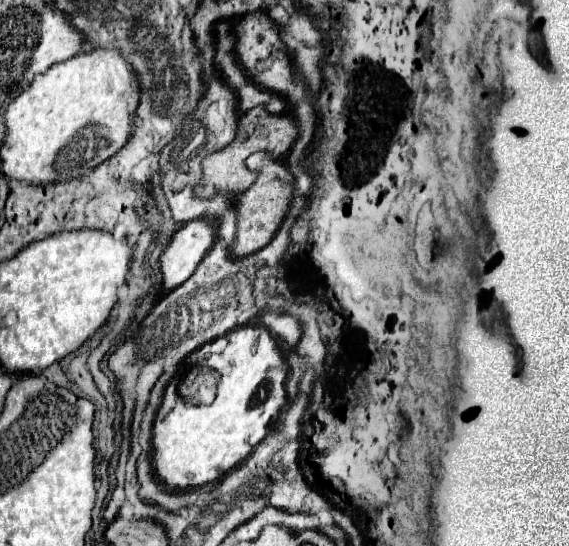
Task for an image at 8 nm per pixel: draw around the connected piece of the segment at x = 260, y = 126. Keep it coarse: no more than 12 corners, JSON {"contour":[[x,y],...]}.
{"contour":[[266,106],[240,116],[234,142],[202,160],[198,194],[244,192],[258,176],[246,158],[286,156],[300,134]]}

